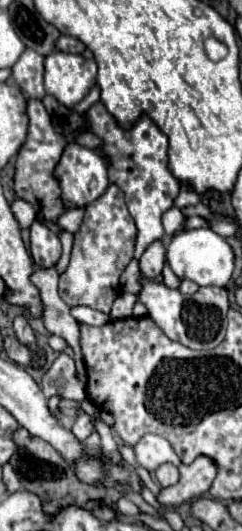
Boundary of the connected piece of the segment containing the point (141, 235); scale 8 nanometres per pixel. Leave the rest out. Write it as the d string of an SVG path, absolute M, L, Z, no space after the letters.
M100 101L94 103L84 113L84 117L88 121L88 131L102 139L100 153L108 161L110 183L118 185L124 191L126 207L136 221L138 235L134 257L138 259L152 241L164 237L162 215L174 205L180 189L180 181L168 169L168 137L148 115L142 115L130 129L122 129Z

